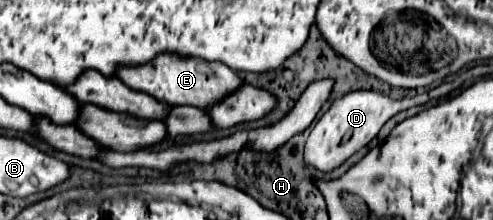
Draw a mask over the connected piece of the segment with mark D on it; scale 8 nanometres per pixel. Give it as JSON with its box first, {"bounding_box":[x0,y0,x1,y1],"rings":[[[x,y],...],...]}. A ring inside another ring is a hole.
{"bounding_box":[304,82,452,170],"rings":[[[452,82],[442,84],[440,88],[420,94],[416,98],[404,98],[404,100],[392,100],[384,94],[378,92],[370,92],[370,90],[356,90],[356,92],[348,92],[342,98],[336,98],[330,108],[322,114],[322,118],[316,122],[316,126],[312,128],[308,140],[306,140],[306,148],[304,148],[304,160],[318,168],[318,170],[332,170],[336,166],[340,166],[344,160],[348,160],[354,152],[358,152],[360,148],[364,148],[378,132],[380,128],[398,112],[408,110],[412,106],[418,104],[428,104],[430,100],[436,100],[442,96],[442,92],[452,92]]]}

